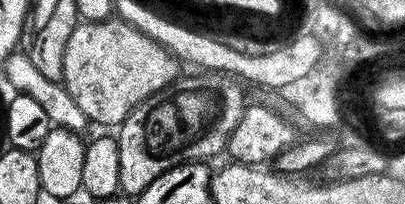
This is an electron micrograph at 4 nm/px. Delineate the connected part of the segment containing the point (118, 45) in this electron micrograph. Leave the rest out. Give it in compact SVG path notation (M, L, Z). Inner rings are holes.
M109 19L106 21L80 21L74 27L70 39L66 43L64 56L64 90L78 103L82 115L93 126L113 125L119 127L135 109L140 108L143 101L156 96L162 90L173 84L172 80L182 70L181 62L166 47L162 47L154 39L145 37L142 31L129 25L123 19Z

